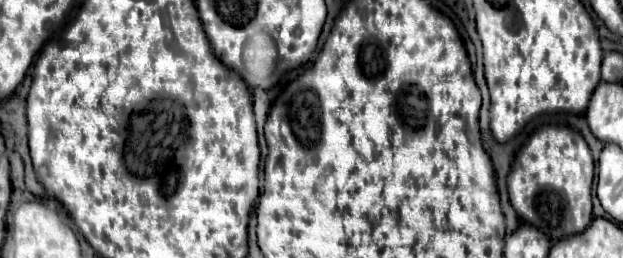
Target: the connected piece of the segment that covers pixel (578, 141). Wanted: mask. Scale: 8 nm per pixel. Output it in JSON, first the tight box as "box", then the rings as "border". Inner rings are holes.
{"box":[506,126,592,242],"border":[[[542,126],[542,130],[538,130],[516,154],[506,184],[518,216],[556,242],[574,232],[582,232],[590,224],[592,178],[592,152],[584,136],[568,126]]]}

